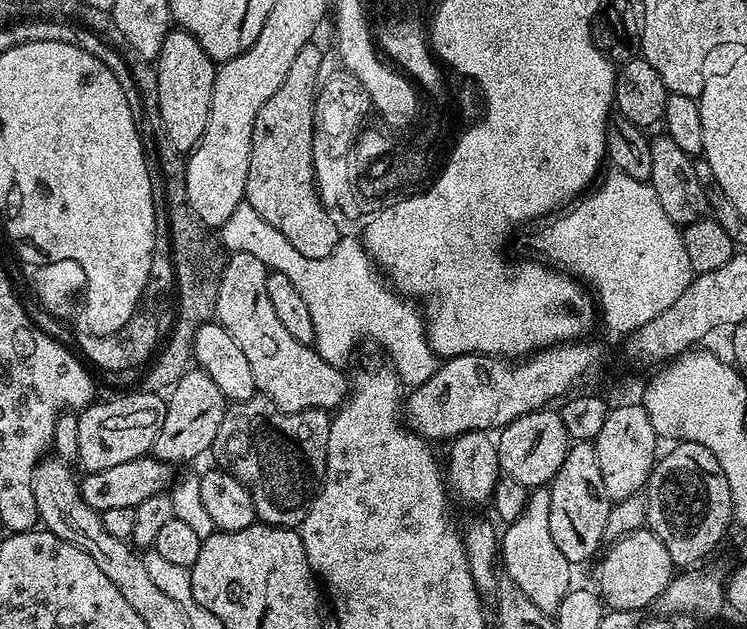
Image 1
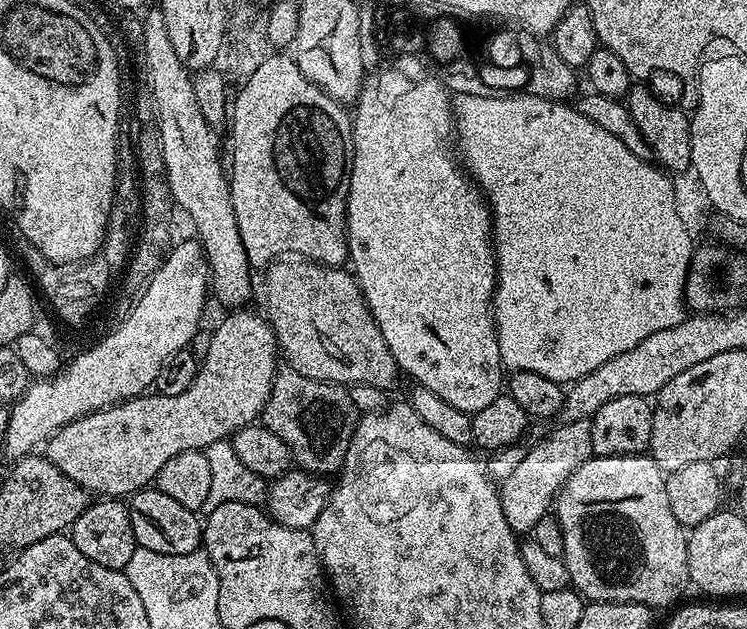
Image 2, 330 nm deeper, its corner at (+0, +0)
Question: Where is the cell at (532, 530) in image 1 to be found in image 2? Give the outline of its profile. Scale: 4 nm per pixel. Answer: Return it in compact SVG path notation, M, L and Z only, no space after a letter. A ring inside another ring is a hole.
M591 420L582 422L561 423L560 428L553 430L549 436L544 436L531 449L525 451L522 462L514 466L510 478L506 478L498 488L502 502L502 514L506 514L506 522L510 530L517 534L530 534L534 526L546 515L556 503L556 495L562 486L594 453L590 442Z

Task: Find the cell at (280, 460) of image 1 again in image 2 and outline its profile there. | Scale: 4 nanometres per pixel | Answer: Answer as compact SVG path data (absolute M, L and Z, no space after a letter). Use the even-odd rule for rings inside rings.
M287 366L277 371L262 413L264 427L286 442L295 467L322 477L327 477L328 472L339 473L344 465L357 419L358 411L347 387L306 378Z

